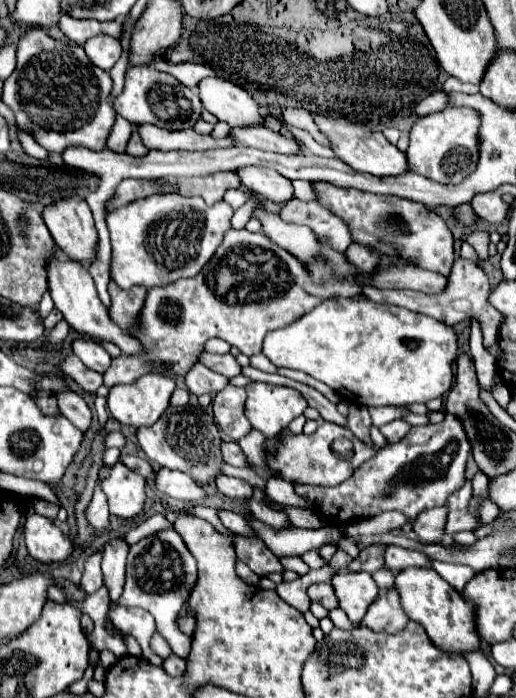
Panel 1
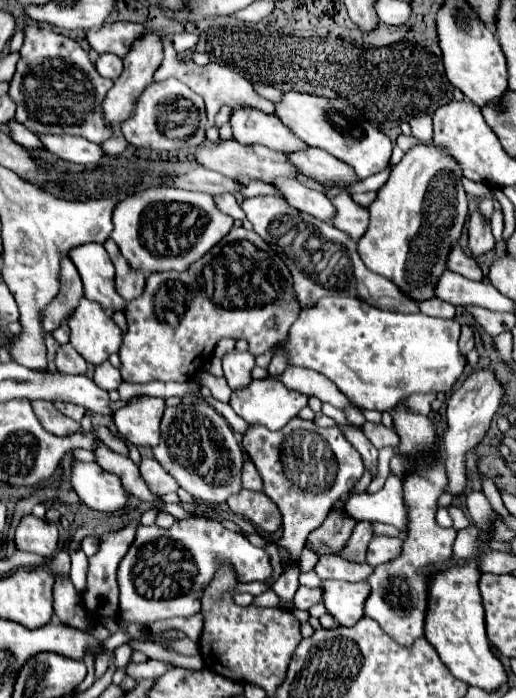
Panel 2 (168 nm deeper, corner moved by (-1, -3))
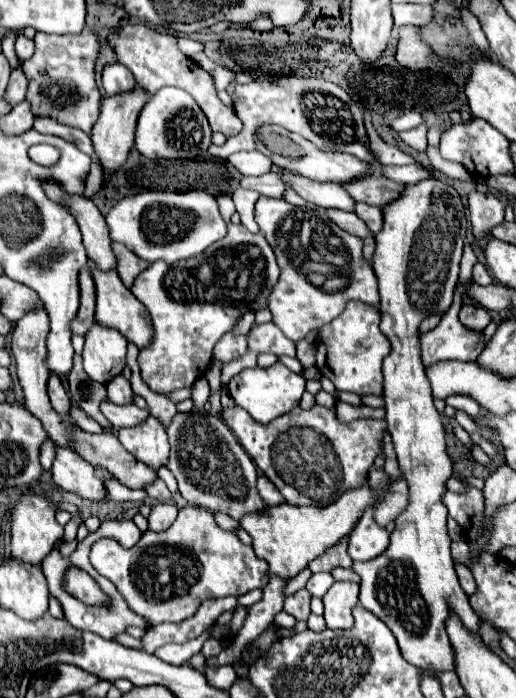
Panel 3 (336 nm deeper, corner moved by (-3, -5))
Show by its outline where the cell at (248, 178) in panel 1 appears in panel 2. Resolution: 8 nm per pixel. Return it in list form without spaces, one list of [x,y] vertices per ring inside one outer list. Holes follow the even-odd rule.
[[[280,182],[280,190],[284,194],[284,200],[290,206],[296,206],[300,212],[312,214],[322,222],[332,222],[332,218],[336,216],[336,208],[324,192],[312,190],[300,182]]]

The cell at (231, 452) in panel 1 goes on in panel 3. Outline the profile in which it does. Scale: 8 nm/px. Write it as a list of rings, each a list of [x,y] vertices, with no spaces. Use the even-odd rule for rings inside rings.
[[[264,474],[258,476],[258,494],[262,496],[262,500],[266,500],[266,504],[280,504],[280,502],[284,502],[282,494],[276,490],[276,486]]]

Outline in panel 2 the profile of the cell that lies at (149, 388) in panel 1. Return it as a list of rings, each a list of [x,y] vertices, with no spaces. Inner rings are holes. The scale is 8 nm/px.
[[[144,396],[114,412],[114,424],[122,438],[134,446],[154,448],[160,440],[160,420],[164,414],[164,400]]]

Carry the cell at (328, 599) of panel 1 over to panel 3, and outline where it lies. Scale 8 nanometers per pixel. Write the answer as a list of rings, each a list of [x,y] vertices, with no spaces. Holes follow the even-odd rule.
[[[304,588],[304,590],[298,590],[296,594],[288,596],[286,602],[284,602],[284,612],[292,614],[294,618],[298,620],[308,620],[310,616],[310,592]]]

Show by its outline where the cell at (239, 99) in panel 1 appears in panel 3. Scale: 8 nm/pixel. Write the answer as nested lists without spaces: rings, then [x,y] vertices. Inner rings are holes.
[[[262,126],[262,128],[258,128],[258,132],[256,132],[256,150],[266,154],[268,158],[272,158],[276,164],[278,164],[280,158],[290,160],[290,166],[294,164],[294,170],[298,174],[308,176],[308,178],[318,180],[318,182],[336,182],[336,184],[342,184],[342,182],[348,182],[348,180],[352,180],[356,176],[370,174],[368,164],[356,160],[354,156],[340,154],[340,152],[326,152],[326,150],[314,146],[312,142],[304,140],[302,136],[286,132],[284,128],[278,128],[278,126]]]

